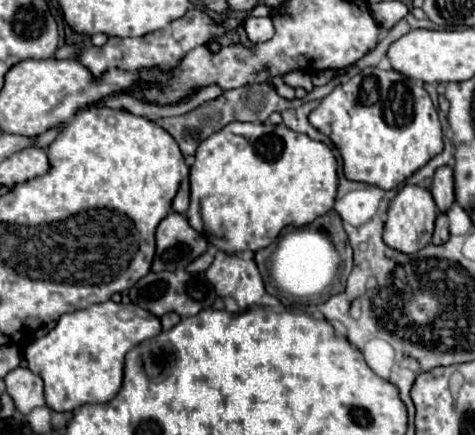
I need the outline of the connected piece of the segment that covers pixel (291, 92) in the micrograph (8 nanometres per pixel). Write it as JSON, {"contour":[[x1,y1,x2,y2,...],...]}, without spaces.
{"contour":[[273,77,271,81,273,81,273,85,275,85,275,89,279,91,281,97,285,97,285,99,293,99,295,97,295,89,289,87,281,77]]}

